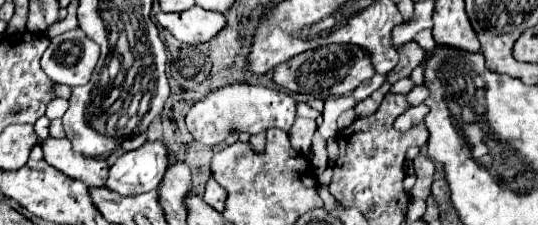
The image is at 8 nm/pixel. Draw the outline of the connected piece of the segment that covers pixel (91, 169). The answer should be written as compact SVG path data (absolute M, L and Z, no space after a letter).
M47 137L41 143L41 147L43 147L45 161L49 165L53 165L55 169L63 171L67 177L79 179L85 185L97 185L97 187L105 185L105 177L107 177L107 169L109 169L105 159L73 153L67 137L63 137L63 139Z

